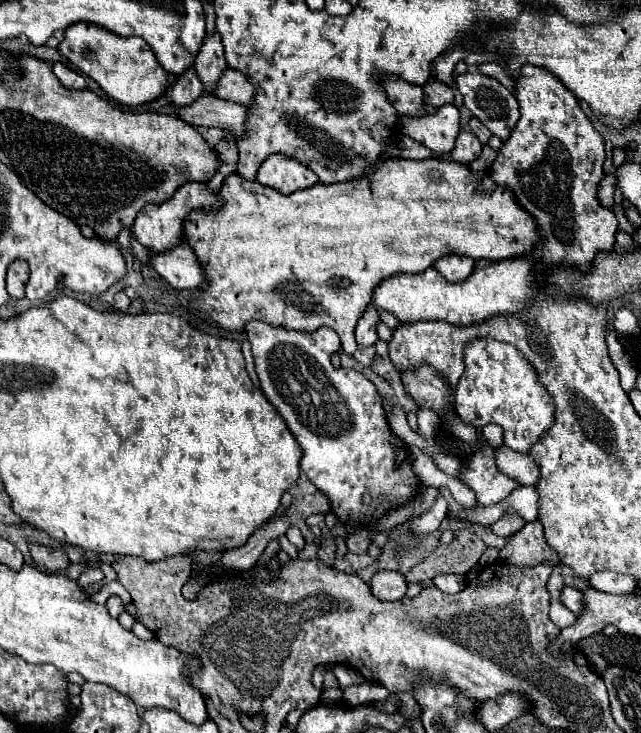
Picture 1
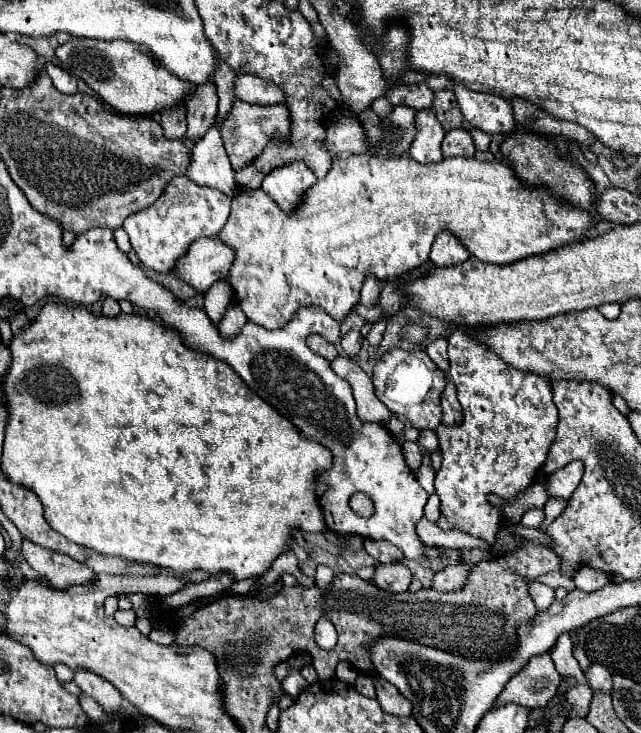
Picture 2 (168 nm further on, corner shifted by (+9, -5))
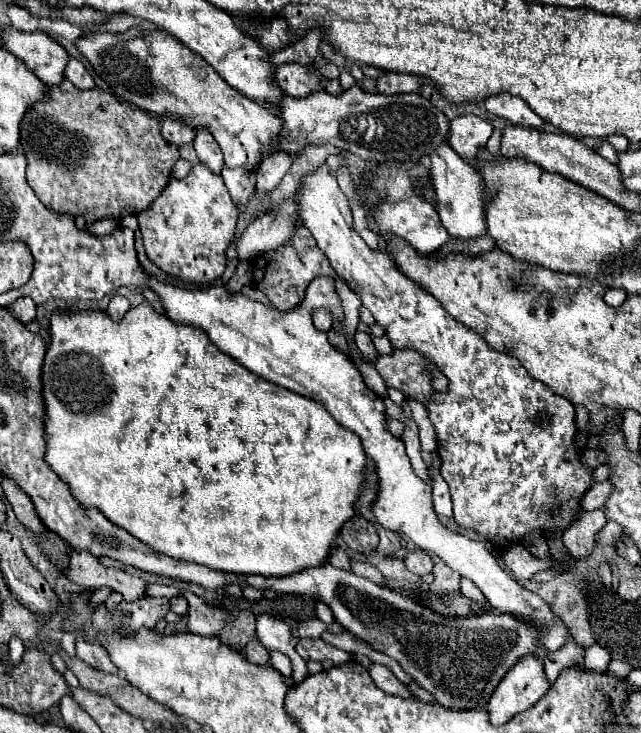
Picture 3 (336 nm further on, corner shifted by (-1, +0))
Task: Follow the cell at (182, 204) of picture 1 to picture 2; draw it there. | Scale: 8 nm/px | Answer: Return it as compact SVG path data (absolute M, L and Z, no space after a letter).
M176 177L168 183L160 199L148 209L128 217L124 229L130 235L132 249L138 259L158 273L172 273L176 261L186 255L192 241L198 237L216 237L224 227L230 213L230 197L218 189L198 185L186 177Z

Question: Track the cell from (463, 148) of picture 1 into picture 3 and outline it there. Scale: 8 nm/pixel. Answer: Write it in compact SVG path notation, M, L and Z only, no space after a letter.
M460 116L450 122L448 144L466 160L474 160L480 148L486 146L492 134L492 124L478 116Z

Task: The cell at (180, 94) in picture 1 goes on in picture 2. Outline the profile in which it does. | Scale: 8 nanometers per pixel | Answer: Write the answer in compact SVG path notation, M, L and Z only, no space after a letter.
M178 105L174 109L162 111L162 131L166 139L184 139L186 135L186 115L184 115L184 107Z

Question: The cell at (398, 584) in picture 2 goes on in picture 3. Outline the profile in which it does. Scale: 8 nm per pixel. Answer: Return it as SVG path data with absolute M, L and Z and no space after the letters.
M416 550L416 552L408 552L406 558L404 558L404 564L410 572L418 574L418 576L424 576L428 572L432 572L432 558L422 552L422 550Z

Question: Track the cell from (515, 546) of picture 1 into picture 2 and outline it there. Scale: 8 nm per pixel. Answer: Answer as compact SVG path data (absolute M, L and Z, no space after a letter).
M550 497L548 503L544 505L544 515L546 515L546 519L544 519L544 523L542 523L538 529L540 529L540 531L546 531L546 525L548 525L550 521L554 521L554 519L566 509L566 505L568 505L568 499L556 499L556 497Z

